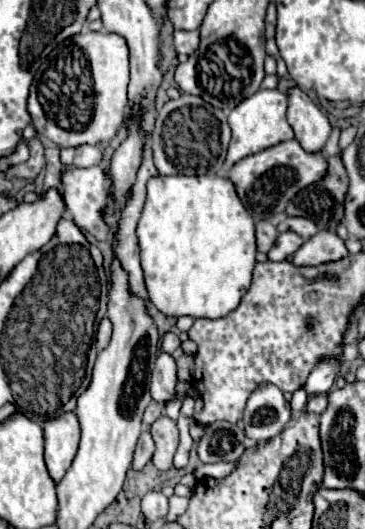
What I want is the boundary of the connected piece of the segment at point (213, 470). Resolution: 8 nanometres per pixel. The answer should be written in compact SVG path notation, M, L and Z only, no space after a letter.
M226 462L203 464L193 471L193 475L197 482L203 478L226 478L234 468L236 468L236 462L232 462L232 464L226 464Z

